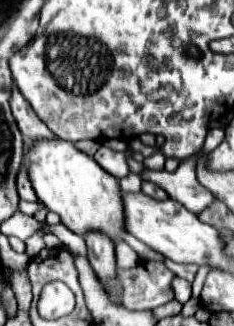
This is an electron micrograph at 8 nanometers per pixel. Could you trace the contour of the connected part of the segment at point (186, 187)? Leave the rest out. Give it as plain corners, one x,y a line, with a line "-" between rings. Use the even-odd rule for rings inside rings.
197,155
191,159
185,159
175,173
167,171
143,171
141,177
157,183
161,189
167,191
167,195
175,201
179,201
183,207
199,215
205,207
213,205
217,197
205,189
197,179
195,179
195,165
197,165

